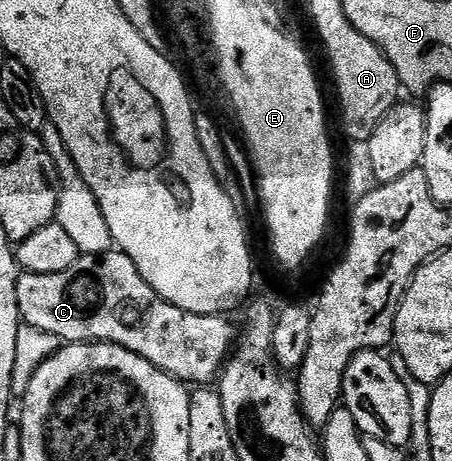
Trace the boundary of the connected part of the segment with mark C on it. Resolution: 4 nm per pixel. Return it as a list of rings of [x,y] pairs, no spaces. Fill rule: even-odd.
[[[120,251],[79,256],[68,271],[56,275],[38,275],[19,272],[16,283],[18,316],[25,324],[49,331],[63,343],[105,343],[119,345],[163,369],[177,381],[190,387],[206,387],[217,382],[223,365],[226,364],[236,345],[236,325],[226,315],[196,315],[192,311],[180,311],[168,303],[136,271],[136,263]]]

